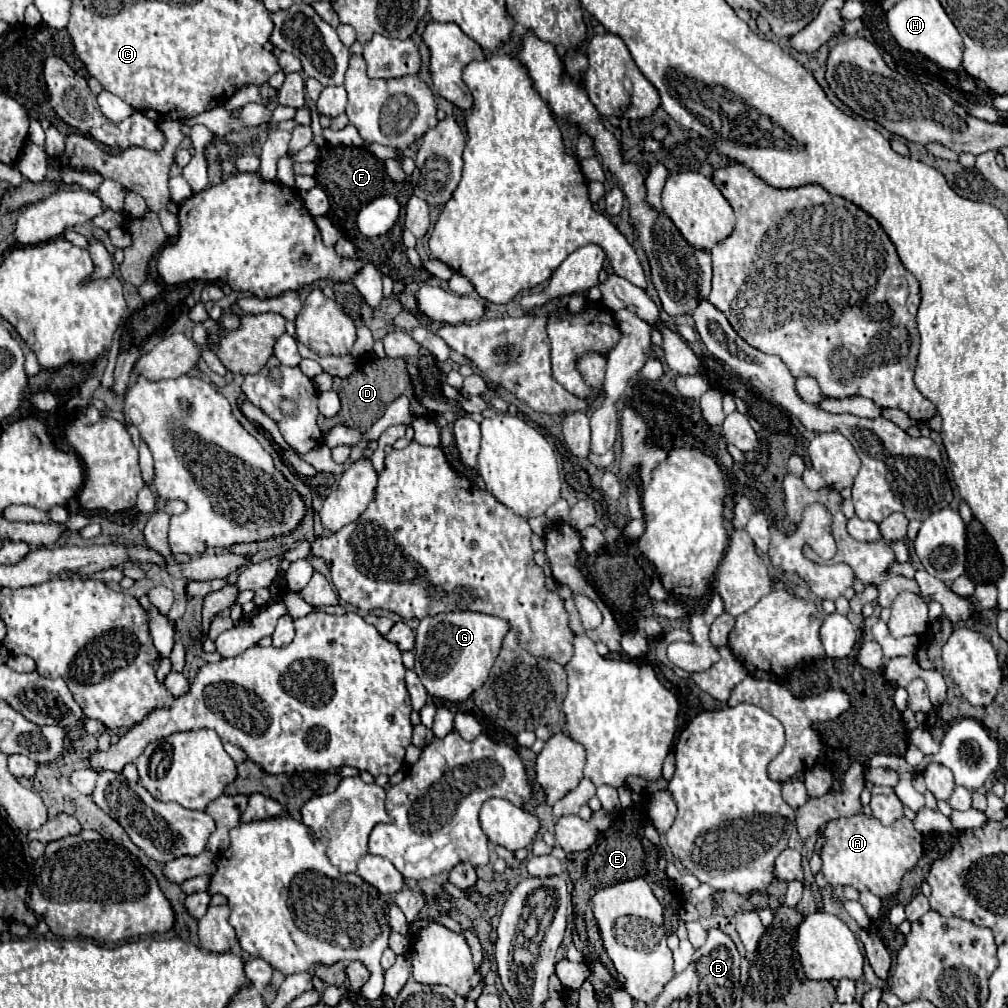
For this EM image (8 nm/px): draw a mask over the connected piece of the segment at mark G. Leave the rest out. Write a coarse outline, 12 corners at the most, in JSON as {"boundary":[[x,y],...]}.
{"boundary":[[479,612],[423,618],[415,672],[433,698],[463,702],[509,632]]}

